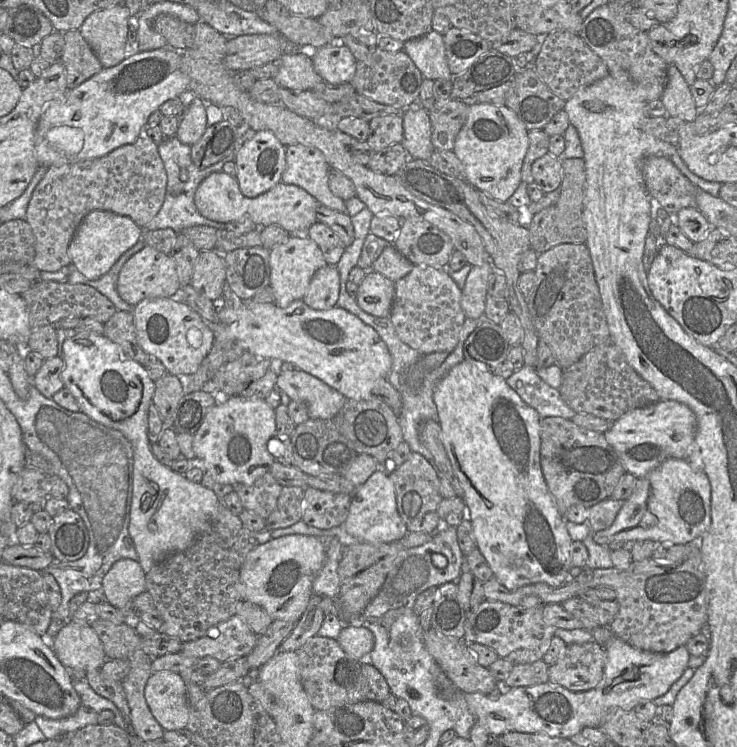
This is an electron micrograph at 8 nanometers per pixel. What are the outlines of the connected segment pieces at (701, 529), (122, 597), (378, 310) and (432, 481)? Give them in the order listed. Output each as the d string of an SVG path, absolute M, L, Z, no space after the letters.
M669 458L652 470L648 475L638 479L631 496L624 501L613 523L605 530L592 533L593 540L608 546L612 542L630 542L652 540L656 543L685 545L702 537L711 522L711 486L708 477L694 471L686 459Z
M123 558L113 564L102 581L104 601L122 612L132 609L136 596L146 591L146 573L138 561Z
M367 271L356 295L358 306L376 317L389 317L395 295L395 282L384 275Z
M411 451L408 458L388 477L395 487L397 511L406 524L419 520L428 512L436 511L443 499L436 469L420 453Z

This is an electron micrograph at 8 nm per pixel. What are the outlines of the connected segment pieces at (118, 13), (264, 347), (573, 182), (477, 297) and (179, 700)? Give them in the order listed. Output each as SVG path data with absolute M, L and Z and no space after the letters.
M124 3L91 13L79 28L82 37L87 41L103 68L117 65L128 57L126 41L130 28L130 13Z
M226 285L218 307L218 321L229 326L231 338L243 351L292 363L296 369L322 380L348 400L369 398L378 380L388 378L391 370L392 357L378 332L338 306L315 310L302 299L294 300L286 307L279 307L274 302L244 301Z
M565 158L561 161L561 165L562 182L557 202L534 214L528 227L530 245L538 254L559 244L585 244L587 240L587 230L583 220L585 162L583 158Z
M490 262L471 268L461 293L461 308L466 318L484 318L487 286L493 271Z
M172 671L152 673L147 681L146 702L165 731L183 729L189 722L186 684L179 673Z

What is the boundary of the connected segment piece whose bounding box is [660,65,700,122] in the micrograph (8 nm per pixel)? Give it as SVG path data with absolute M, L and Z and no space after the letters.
M675 65L668 66L667 83L660 100L667 110L667 115L685 122L694 121L700 112L692 96L690 85Z

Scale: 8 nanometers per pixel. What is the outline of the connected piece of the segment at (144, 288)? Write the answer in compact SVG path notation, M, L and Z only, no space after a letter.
M146 245L123 265L118 277L117 291L120 297L133 307L147 298L178 297L180 284L173 258L170 254L164 254Z

